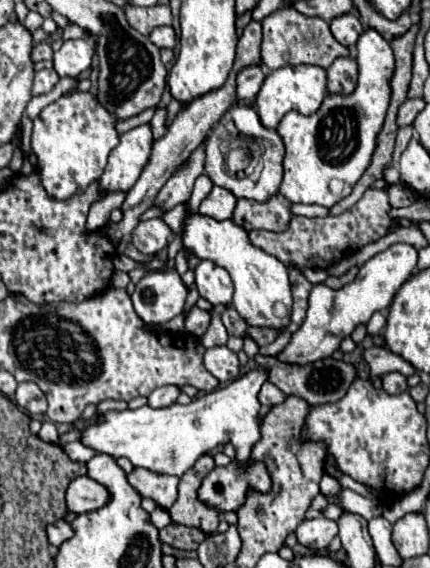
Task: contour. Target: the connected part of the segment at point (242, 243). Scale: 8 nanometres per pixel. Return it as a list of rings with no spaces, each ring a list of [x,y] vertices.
[[[186,214],[184,218],[184,234],[182,234],[184,246],[194,250],[198,258],[212,260],[220,268],[228,270],[232,282],[234,282],[234,298],[232,306],[242,316],[242,320],[248,326],[254,328],[274,328],[282,330],[290,324],[290,318],[276,318],[274,316],[274,304],[282,302],[288,310],[292,308],[292,292],[288,282],[288,268],[274,256],[266,254],[264,250],[250,244],[248,234],[242,226],[234,224],[232,220],[212,220],[208,216],[200,214]]]

